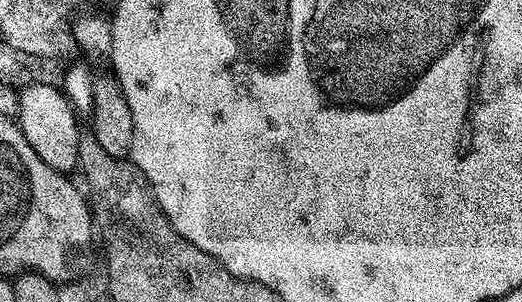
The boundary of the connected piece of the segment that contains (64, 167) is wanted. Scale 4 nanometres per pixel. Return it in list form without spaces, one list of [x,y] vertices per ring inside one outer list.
[[[34,83],[22,88],[18,92],[19,108],[17,112],[17,122],[25,141],[33,145],[33,153],[49,165],[49,169],[64,173],[74,172],[79,166],[77,157],[77,145],[81,134],[81,126],[75,118],[77,112],[71,106],[70,99],[56,85],[41,85]]]

